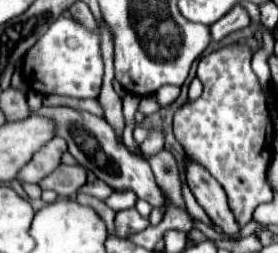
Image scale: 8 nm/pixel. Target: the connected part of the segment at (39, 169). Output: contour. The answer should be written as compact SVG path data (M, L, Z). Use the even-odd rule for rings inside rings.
M62 138L50 140L50 144L46 144L46 148L42 148L40 152L36 152L34 158L30 160L30 164L26 164L18 172L18 180L36 184L38 180L46 178L54 168L60 166L62 152L66 152L66 140L62 140Z

